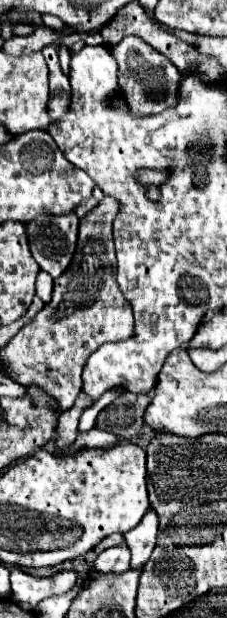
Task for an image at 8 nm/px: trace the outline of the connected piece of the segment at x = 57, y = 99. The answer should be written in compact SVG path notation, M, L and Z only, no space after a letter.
M46 45L42 49L48 69L50 69L50 99L48 99L48 111L50 111L50 119L52 123L56 123L58 119L62 119L62 115L66 115L68 107L70 107L70 81L68 77L62 73L60 63L58 63L58 53L52 45Z

